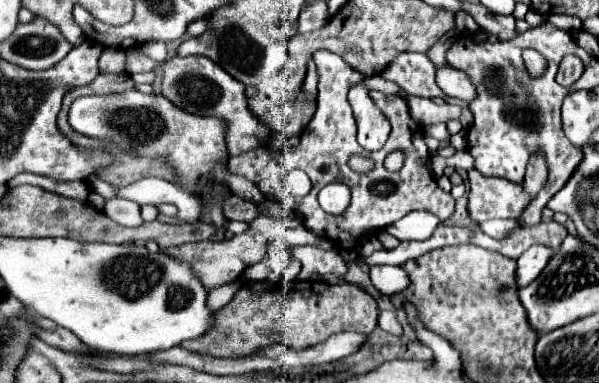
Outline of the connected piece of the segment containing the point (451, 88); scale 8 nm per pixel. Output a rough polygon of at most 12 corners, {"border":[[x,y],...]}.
{"border":[[439,70],[439,88],[461,100],[475,98],[463,72]]}

